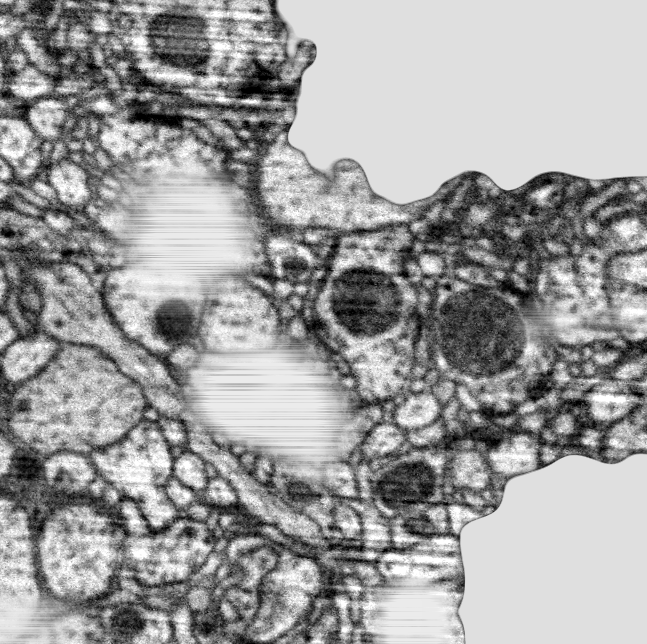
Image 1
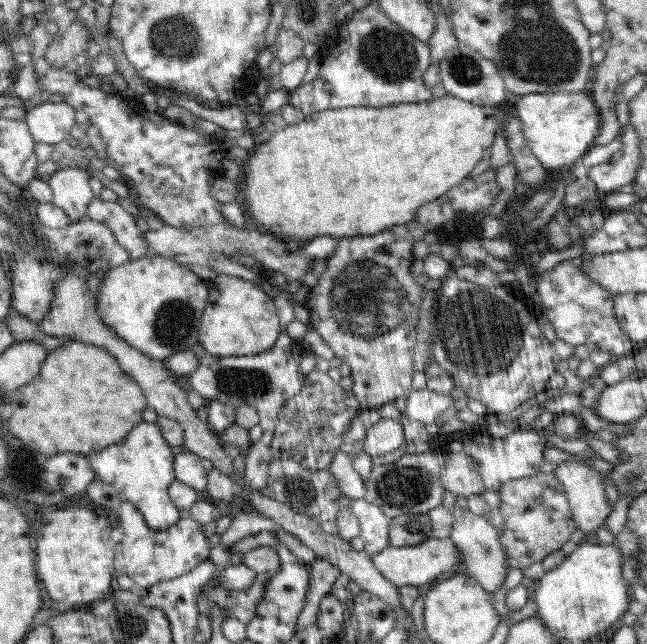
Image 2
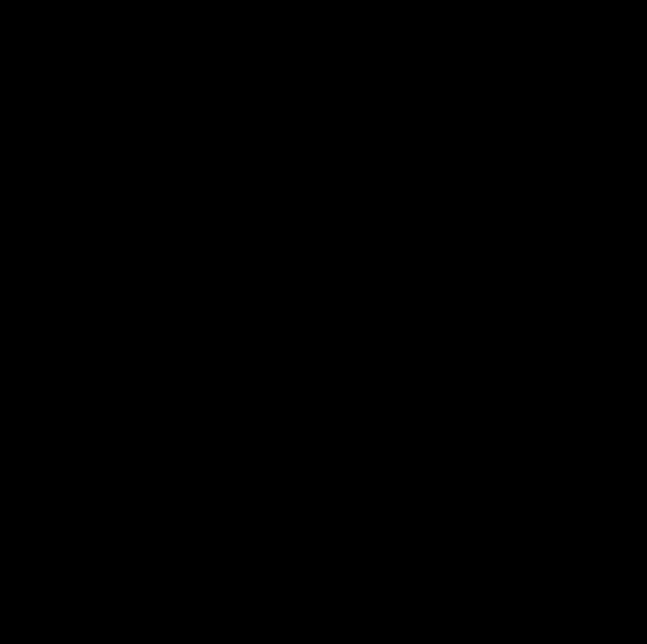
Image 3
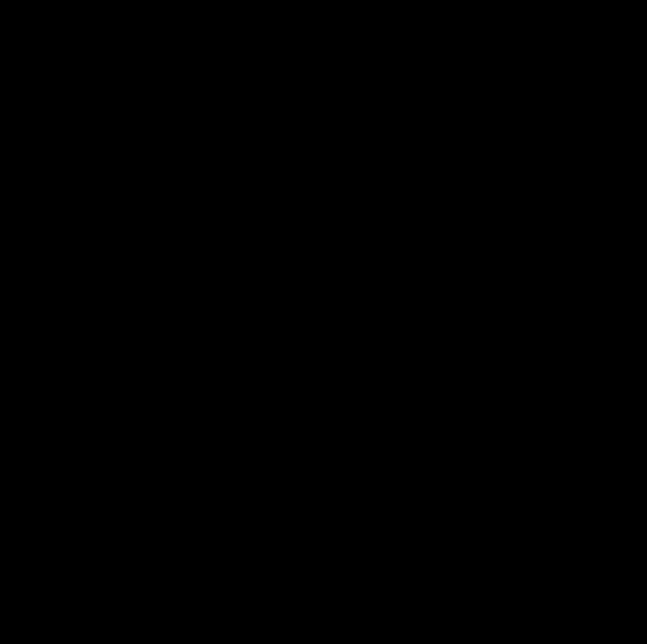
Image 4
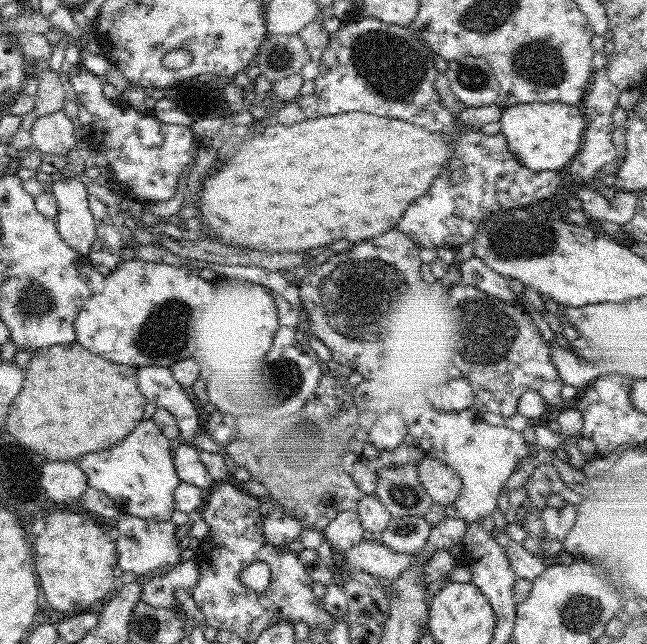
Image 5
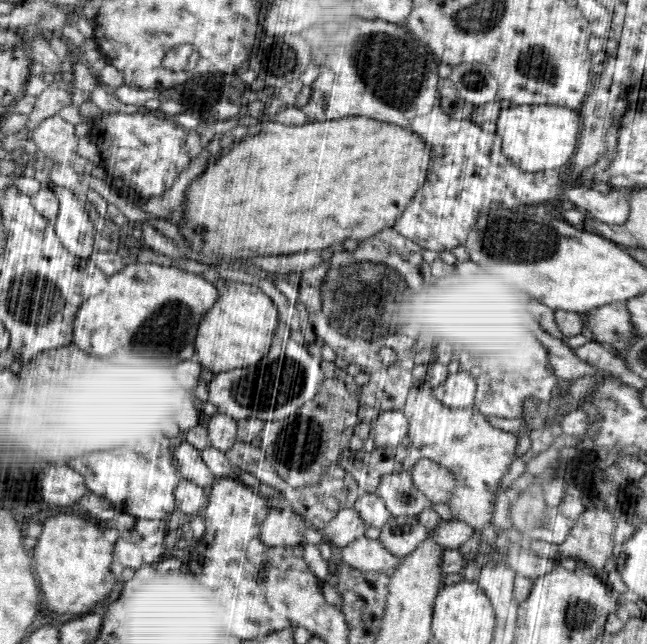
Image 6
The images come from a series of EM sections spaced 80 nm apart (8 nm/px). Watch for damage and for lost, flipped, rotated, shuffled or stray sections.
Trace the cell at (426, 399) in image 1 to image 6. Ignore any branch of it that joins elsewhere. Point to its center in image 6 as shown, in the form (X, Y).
(459, 391)

